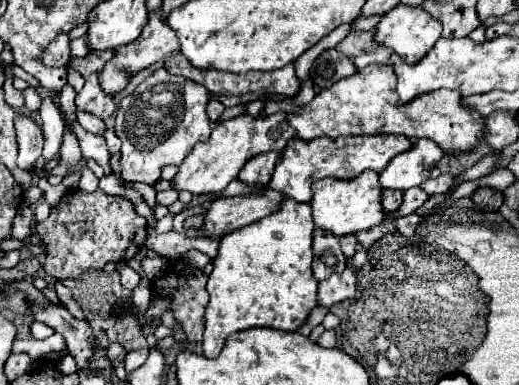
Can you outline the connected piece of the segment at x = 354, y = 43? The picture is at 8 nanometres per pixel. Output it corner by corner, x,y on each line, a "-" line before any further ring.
375,29
371,31
351,31
341,43
335,45
339,53
349,57
357,69
363,69
371,63
389,65
389,57
393,51
387,51
387,47
379,47
375,43

